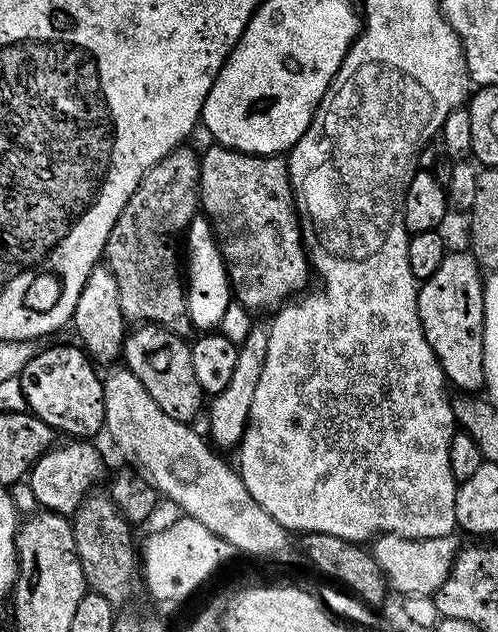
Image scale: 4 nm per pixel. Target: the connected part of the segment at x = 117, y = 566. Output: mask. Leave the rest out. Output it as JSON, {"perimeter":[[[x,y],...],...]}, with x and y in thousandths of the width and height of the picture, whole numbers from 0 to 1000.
{"perimeter":[[[183,782],[165,793],[145,818],[153,877],[161,877],[161,896],[169,896],[169,915],[179,935],[217,946],[217,953],[243,959],[269,937],[269,910],[279,910],[273,891],[273,854],[261,850],[263,831],[237,812],[219,783]]]}

